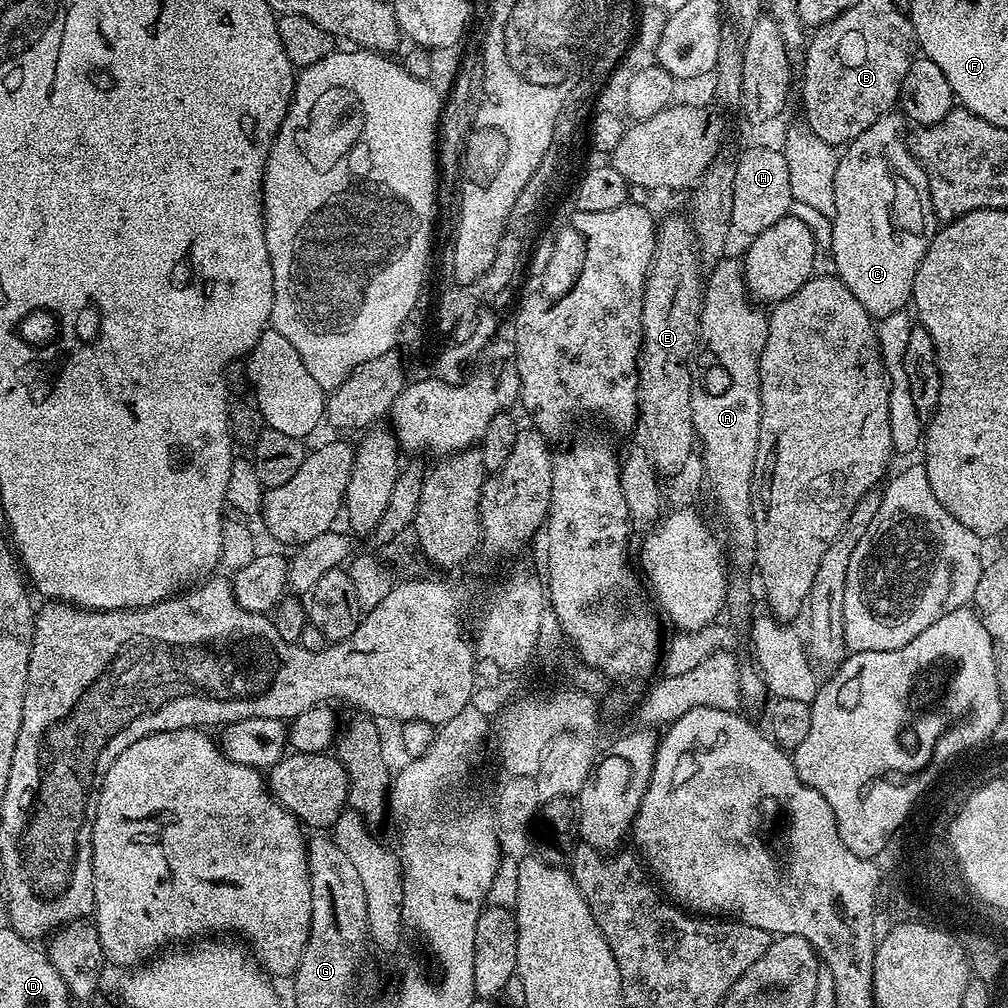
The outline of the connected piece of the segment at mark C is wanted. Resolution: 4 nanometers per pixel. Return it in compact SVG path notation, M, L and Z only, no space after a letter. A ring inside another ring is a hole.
M889 114L878 118L878 122L874 122L874 126L870 126L870 130L862 130L862 134L858 134L858 138L843 149L834 173L834 201L837 212L831 219L833 240L830 247L832 264L836 267L834 272L838 279L844 283L846 290L850 290L850 294L854 294L854 298L858 298L858 302L862 304L869 316L873 318L883 318L909 307L912 299L912 287L914 286L914 274L918 270L918 266L922 262L922 258L926 254L933 236L938 231L938 221L936 219L936 212L932 208L928 179L924 173L924 168L912 156L912 149L909 141L906 139L906 132L904 136L904 124L906 125L905 117L900 114Z

